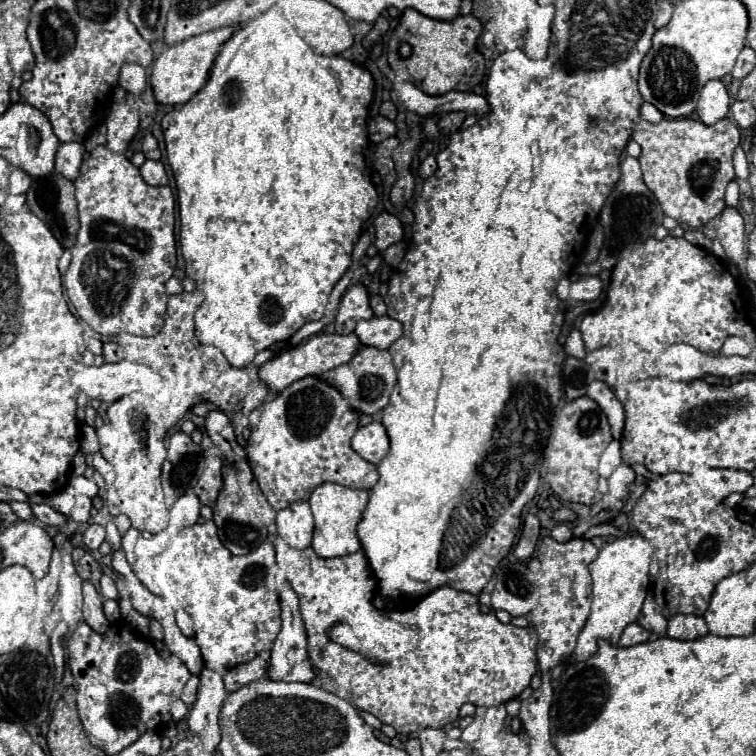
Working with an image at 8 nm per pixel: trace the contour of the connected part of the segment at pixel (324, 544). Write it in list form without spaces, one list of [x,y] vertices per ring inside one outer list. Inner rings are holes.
[[[329,481],[321,483],[313,491],[313,495],[309,499],[313,517],[315,517],[315,535],[313,535],[311,547],[315,549],[317,555],[333,557],[333,555],[347,555],[347,553],[353,553],[359,549],[355,527],[357,527],[357,521],[361,517],[365,503],[367,503],[367,497],[369,497],[369,493],[365,489],[349,489],[339,483],[329,483]]]

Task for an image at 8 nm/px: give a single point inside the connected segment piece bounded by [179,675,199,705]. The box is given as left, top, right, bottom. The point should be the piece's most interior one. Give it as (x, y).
(189, 693)

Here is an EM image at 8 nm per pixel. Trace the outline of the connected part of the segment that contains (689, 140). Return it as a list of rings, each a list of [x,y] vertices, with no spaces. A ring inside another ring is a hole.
[[[661,119],[659,123],[639,121],[631,137],[639,147],[639,163],[647,189],[657,197],[663,213],[685,227],[699,227],[726,207],[727,185],[735,179],[733,149],[739,143],[739,129],[731,119],[705,127],[695,119]]]

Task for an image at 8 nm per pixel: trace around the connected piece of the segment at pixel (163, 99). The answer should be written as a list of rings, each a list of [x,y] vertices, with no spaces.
[[[217,29],[217,31],[209,31],[197,37],[191,37],[183,43],[175,43],[175,45],[167,45],[159,59],[155,59],[153,69],[149,73],[149,85],[153,91],[153,99],[159,105],[183,105],[191,99],[191,95],[203,85],[207,71],[211,67],[211,61],[219,49],[219,45],[231,35],[231,29]]]

